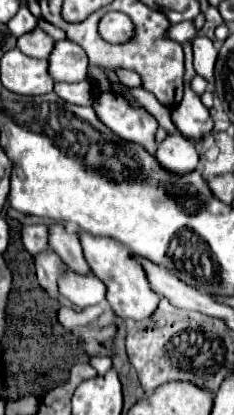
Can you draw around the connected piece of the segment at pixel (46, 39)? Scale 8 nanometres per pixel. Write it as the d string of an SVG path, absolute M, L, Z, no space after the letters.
M35 29L35 31L29 31L25 35L21 35L17 39L17 47L27 55L27 57L33 57L33 59L47 59L51 49L53 49L53 39L43 33L41 29Z

